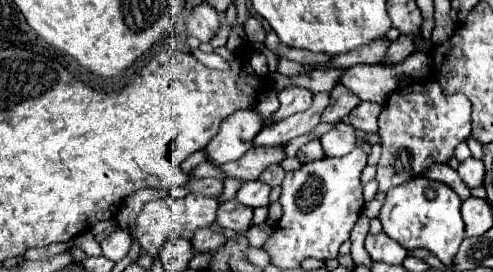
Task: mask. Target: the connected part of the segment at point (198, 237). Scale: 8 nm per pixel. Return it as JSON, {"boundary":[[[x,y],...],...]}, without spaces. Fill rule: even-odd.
{"boundary":[[[204,227],[204,229],[198,229],[192,237],[192,247],[196,253],[204,253],[204,251],[214,251],[218,249],[220,245],[224,245],[224,231],[218,231],[218,233],[212,233],[212,227]]]}

